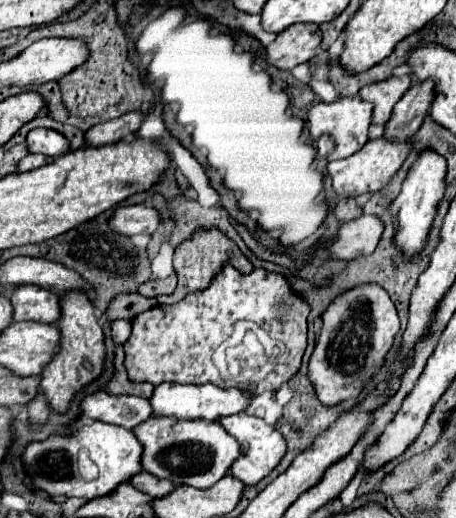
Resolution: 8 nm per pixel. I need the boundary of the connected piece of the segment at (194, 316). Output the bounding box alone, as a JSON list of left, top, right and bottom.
[126,265,310,391]

